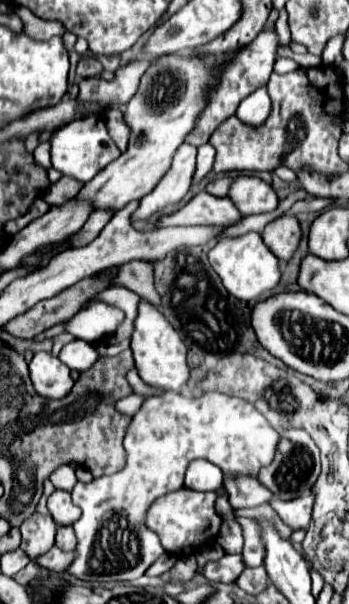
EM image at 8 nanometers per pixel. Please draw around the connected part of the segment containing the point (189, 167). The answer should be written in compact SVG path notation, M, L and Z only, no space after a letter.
M183 144L177 150L169 172L147 196L141 198L141 204L135 210L133 220L147 220L149 216L159 214L165 206L177 204L187 194L195 172L195 156L197 156L197 148L191 144Z

